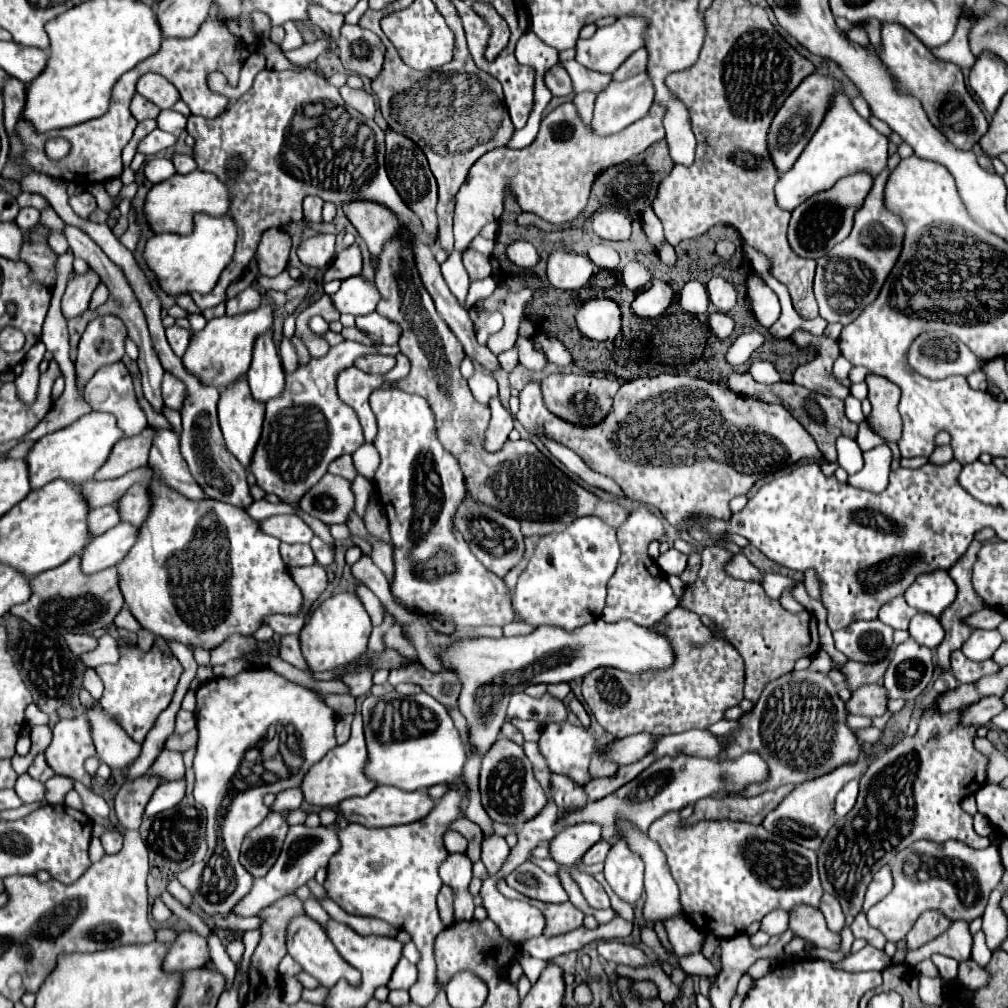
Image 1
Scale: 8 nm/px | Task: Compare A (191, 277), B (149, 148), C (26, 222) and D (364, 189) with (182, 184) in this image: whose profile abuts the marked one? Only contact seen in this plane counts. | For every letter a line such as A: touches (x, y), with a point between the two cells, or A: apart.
A: touches (193, 224)
B: apart
C: apart
D: touches (222, 183)

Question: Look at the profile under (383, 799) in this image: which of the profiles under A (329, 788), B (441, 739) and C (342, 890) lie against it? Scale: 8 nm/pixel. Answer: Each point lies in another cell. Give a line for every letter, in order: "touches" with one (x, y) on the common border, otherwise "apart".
A: touches (357, 796)
B: touches (401, 789)
C: touches (394, 825)

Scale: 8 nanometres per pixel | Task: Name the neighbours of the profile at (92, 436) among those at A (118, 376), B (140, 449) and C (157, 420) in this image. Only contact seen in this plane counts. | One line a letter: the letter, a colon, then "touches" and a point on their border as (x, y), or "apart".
A: touches (114, 417)
B: touches (106, 458)
C: apart

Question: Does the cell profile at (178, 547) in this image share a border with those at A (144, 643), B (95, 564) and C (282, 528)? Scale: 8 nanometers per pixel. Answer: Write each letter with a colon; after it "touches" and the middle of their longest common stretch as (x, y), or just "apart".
A: touches (149, 630)
B: touches (131, 547)
C: touches (268, 534)

